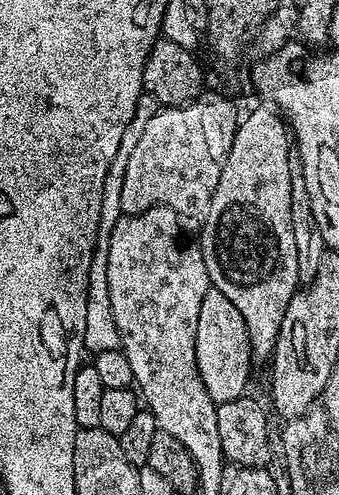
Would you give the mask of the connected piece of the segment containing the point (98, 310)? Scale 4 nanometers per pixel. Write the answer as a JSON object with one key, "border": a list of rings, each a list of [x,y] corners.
{"border":[[[144,94],[138,101],[137,109],[134,111],[134,119],[126,126],[125,134],[121,137],[121,146],[113,159],[112,165],[105,177],[105,185],[102,186],[101,199],[101,221],[98,223],[97,241],[93,249],[93,261],[89,265],[89,289],[85,301],[85,337],[83,346],[88,352],[98,353],[101,351],[118,351],[119,334],[117,333],[117,321],[113,321],[113,305],[109,305],[109,241],[111,240],[112,229],[119,222],[121,211],[121,190],[125,177],[125,167],[128,165],[129,155],[137,145],[141,132],[150,117],[158,111],[159,104],[151,95]]]}

